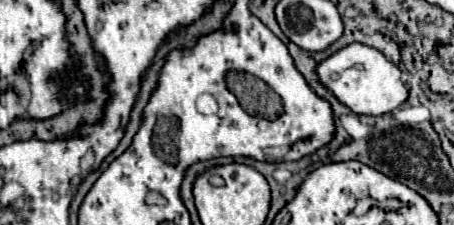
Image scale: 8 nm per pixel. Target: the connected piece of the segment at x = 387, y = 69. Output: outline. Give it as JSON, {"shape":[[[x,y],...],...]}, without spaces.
{"shape":[[[351,43],[341,47],[317,65],[319,81],[353,113],[357,115],[383,115],[403,105],[407,99],[407,89],[401,81],[401,71],[391,63],[381,51],[367,47],[363,43]]]}

